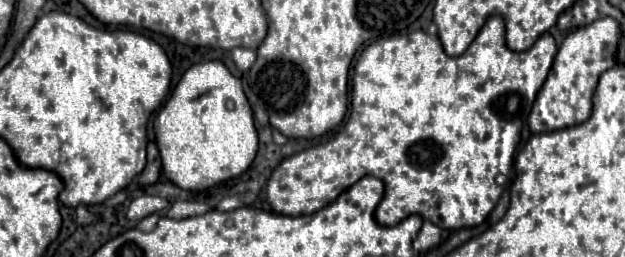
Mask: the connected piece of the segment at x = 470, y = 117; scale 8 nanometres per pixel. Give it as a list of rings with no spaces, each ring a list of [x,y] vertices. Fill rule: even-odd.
[[[492,16],[486,20],[486,24],[482,26],[480,34],[476,36],[476,40],[470,44],[470,48],[462,54],[462,56],[448,56],[440,44],[440,38],[438,36],[430,36],[422,30],[418,32],[412,32],[412,34],[406,34],[406,36],[390,36],[390,38],[382,38],[382,40],[376,40],[372,44],[368,44],[358,62],[356,62],[356,68],[354,68],[354,78],[352,78],[352,112],[350,112],[350,118],[344,126],[344,130],[340,130],[330,142],[326,144],[318,144],[318,146],[312,146],[308,150],[302,150],[300,154],[294,154],[290,158],[286,158],[270,176],[268,180],[268,186],[266,186],[266,196],[268,196],[268,202],[272,204],[272,212],[276,214],[288,214],[288,216],[302,216],[302,214],[314,214],[316,210],[322,210],[324,206],[336,202],[336,198],[348,190],[352,184],[356,184],[360,178],[364,176],[376,176],[384,182],[386,186],[386,192],[384,192],[384,200],[382,204],[376,208],[376,220],[378,224],[382,226],[394,226],[398,222],[402,222],[404,218],[408,218],[410,214],[418,214],[422,216],[424,220],[430,220],[432,224],[440,226],[440,228],[448,228],[448,230],[454,230],[454,228],[466,228],[466,226],[478,226],[486,220],[486,216],[496,208],[502,192],[512,184],[512,178],[514,178],[514,150],[518,146],[518,140],[520,140],[520,130],[522,130],[522,122],[518,118],[528,118],[530,110],[532,110],[532,104],[536,100],[536,94],[540,90],[540,86],[544,84],[544,78],[548,76],[548,70],[552,68],[552,58],[556,56],[556,42],[552,38],[552,34],[542,34],[536,44],[528,50],[528,52],[514,52],[506,46],[506,28],[504,28],[504,18],[500,16]]]

